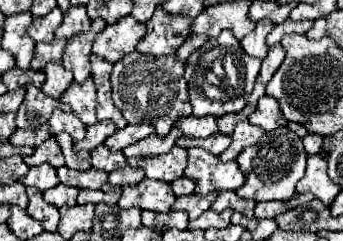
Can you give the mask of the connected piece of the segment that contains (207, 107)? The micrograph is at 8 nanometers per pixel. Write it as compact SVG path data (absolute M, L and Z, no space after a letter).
M224 30L224 32L226 32L226 62L220 62L220 64L212 62L216 56L216 50L212 50L210 44L204 44L186 60L184 78L188 82L194 116L208 116L208 114L224 116L230 112L240 112L246 106L246 98L252 92L256 76L260 72L262 62L258 58L248 56L240 46L240 40L236 40L230 30Z

